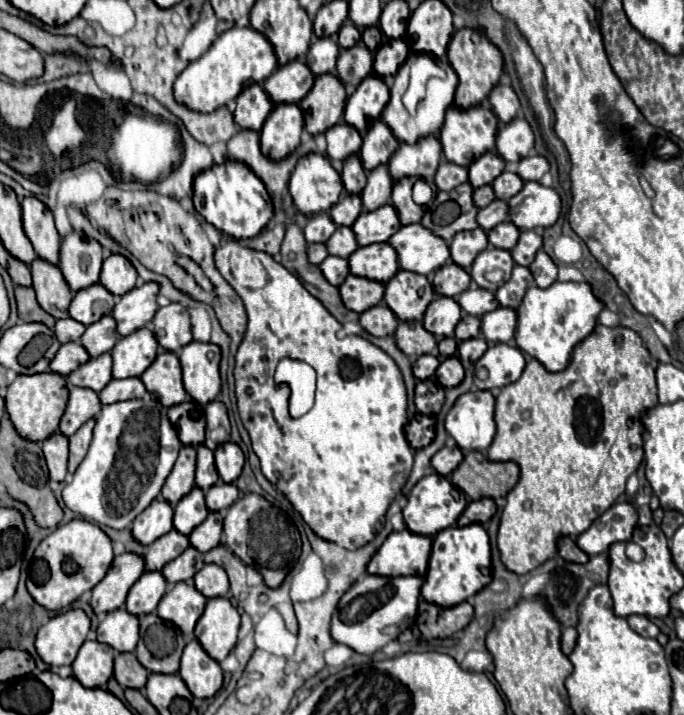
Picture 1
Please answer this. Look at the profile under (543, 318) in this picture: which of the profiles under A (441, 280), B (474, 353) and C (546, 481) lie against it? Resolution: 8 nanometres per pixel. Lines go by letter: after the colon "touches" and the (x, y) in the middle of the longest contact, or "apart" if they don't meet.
A: apart
B: apart
C: touches (570, 359)

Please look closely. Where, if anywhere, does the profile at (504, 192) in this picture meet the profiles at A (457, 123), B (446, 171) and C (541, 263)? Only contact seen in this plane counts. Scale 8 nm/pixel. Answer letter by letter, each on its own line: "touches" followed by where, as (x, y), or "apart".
A: apart
B: apart
C: apart

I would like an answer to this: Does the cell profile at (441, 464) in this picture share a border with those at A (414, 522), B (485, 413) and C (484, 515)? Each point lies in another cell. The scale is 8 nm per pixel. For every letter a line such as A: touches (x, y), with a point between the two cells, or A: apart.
A: touches (440, 473)
B: touches (459, 447)
C: apart

